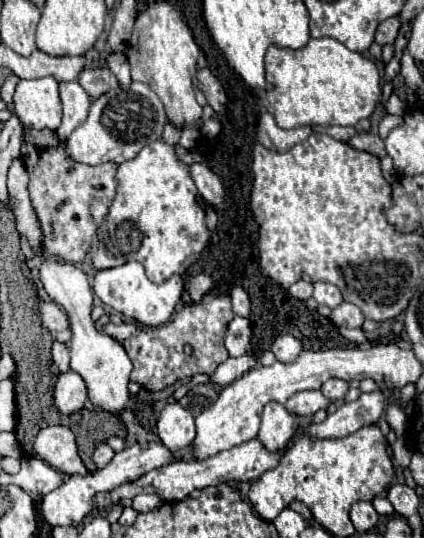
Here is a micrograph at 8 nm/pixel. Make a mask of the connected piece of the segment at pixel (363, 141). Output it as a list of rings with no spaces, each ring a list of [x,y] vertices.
[[[359,132],[357,136],[353,136],[353,138],[349,140],[349,144],[351,144],[353,148],[365,150],[365,152],[377,156],[377,158],[383,158],[383,156],[387,154],[383,140],[381,140],[377,134],[373,134],[373,132]]]

